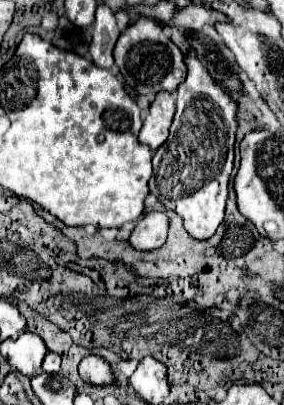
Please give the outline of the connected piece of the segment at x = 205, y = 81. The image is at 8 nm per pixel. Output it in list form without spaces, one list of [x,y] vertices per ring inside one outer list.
[[[188,31],[182,35],[188,45],[184,55],[188,75],[176,91],[176,115],[168,141],[154,153],[150,193],[154,193],[164,207],[176,211],[184,219],[184,227],[194,239],[206,241],[224,221],[228,181],[234,167],[238,103],[204,67],[200,55],[194,49],[194,35]]]

